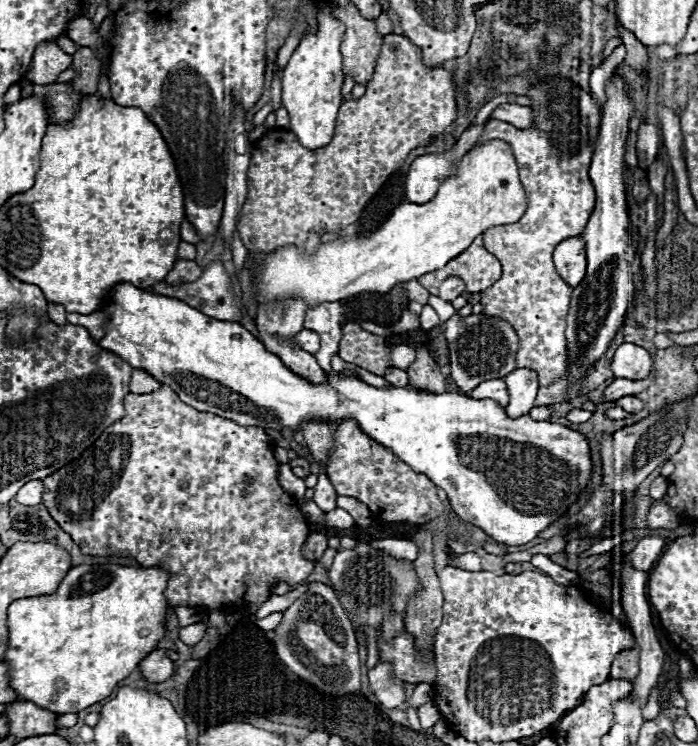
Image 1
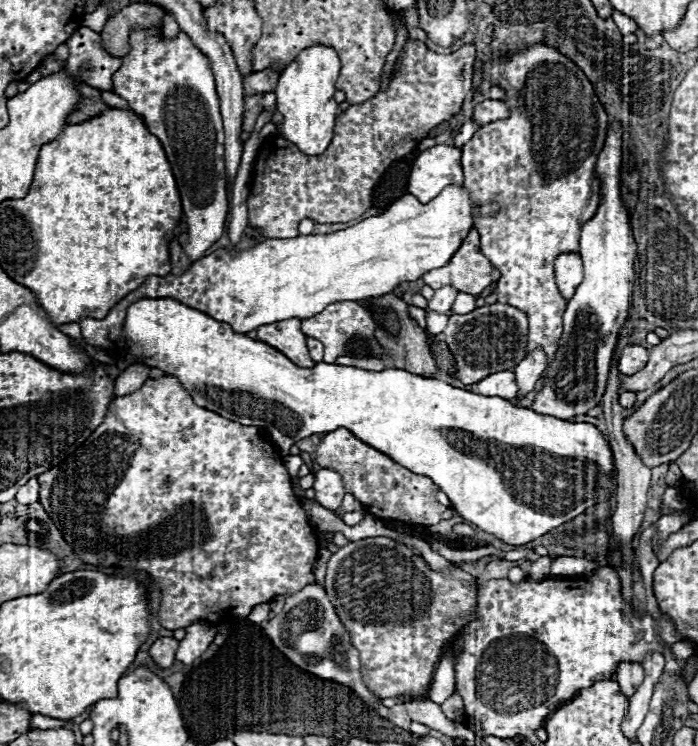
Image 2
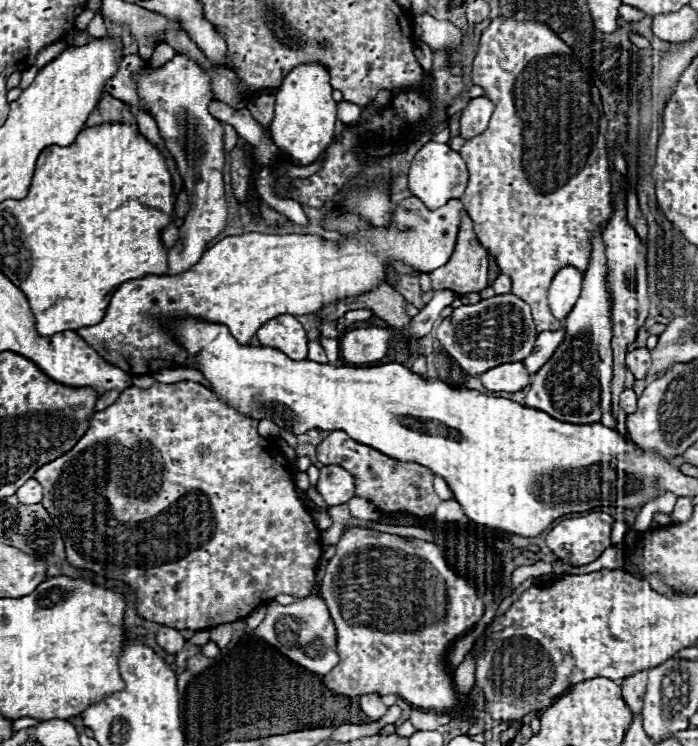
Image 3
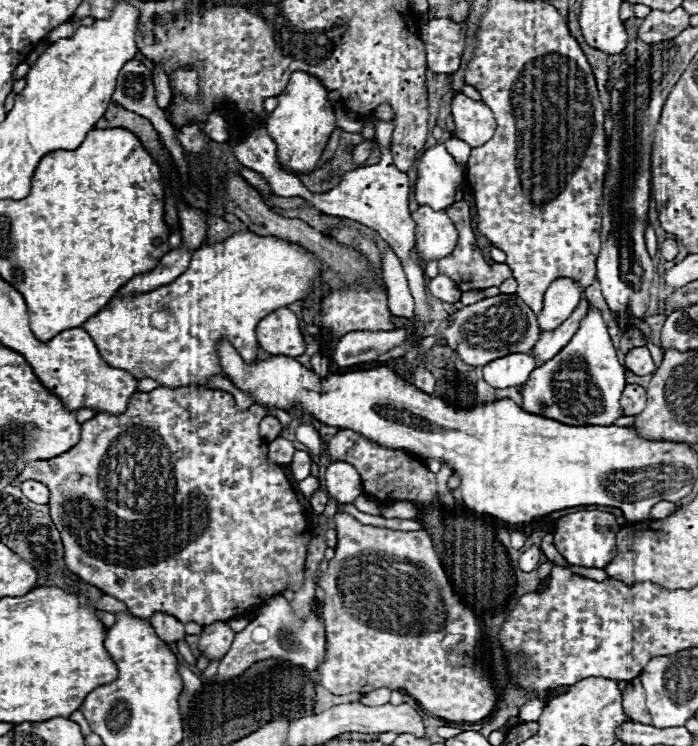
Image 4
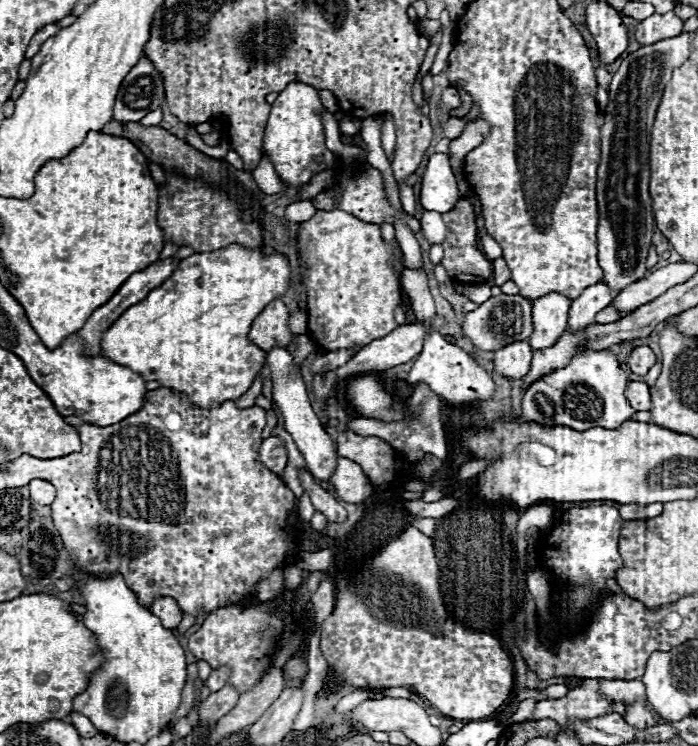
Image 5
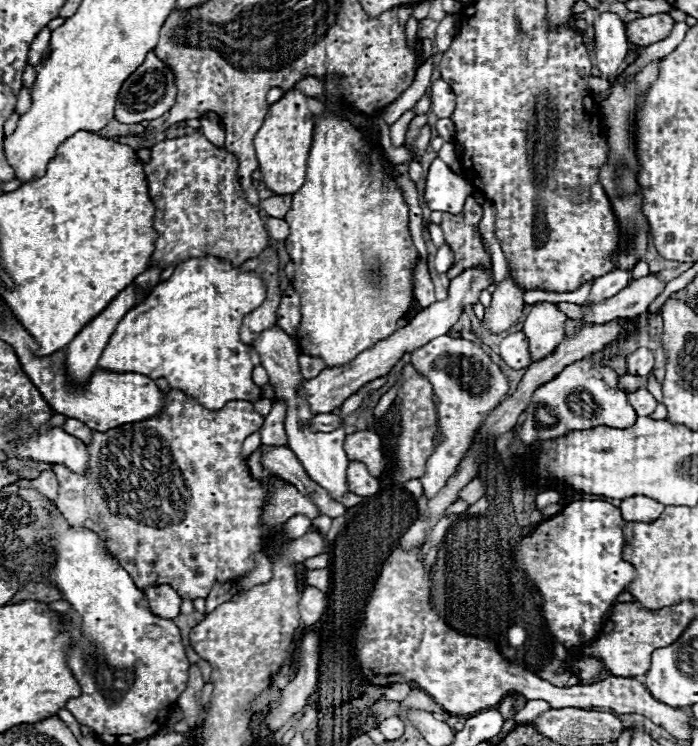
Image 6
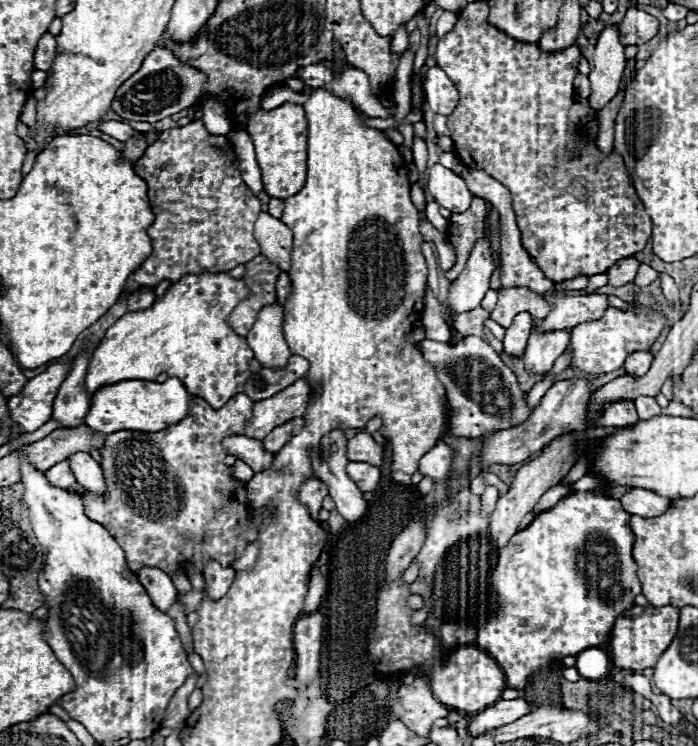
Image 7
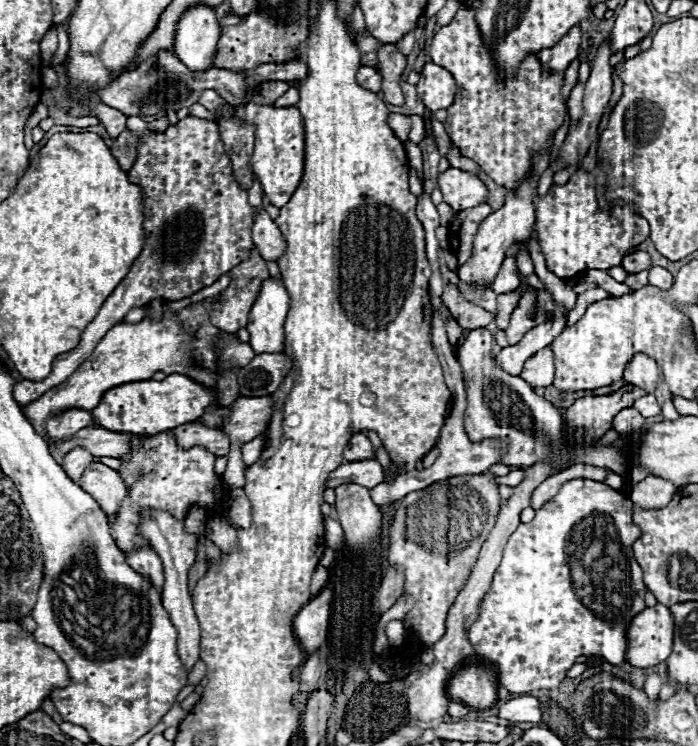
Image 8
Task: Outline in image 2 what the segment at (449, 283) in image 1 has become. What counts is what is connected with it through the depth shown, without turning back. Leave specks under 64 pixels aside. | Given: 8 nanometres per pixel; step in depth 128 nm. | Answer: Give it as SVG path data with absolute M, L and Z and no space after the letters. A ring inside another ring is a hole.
M442 286L442 288L438 288L436 292L434 292L434 296L432 296L432 300L428 302L428 312L436 312L436 314L444 314L444 312L448 312L450 308L452 308L452 304L454 304L454 300L456 300L456 294L458 294L458 290L454 290L452 286Z

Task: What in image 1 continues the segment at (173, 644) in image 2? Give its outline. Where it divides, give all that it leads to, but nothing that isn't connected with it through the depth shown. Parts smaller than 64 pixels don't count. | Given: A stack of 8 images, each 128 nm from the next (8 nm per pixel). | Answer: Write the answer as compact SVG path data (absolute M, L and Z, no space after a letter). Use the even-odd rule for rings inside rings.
M158 648L158 650L152 650L140 662L140 670L142 670L144 680L148 680L148 682L162 682L162 680L172 676L174 662L168 658L166 648Z

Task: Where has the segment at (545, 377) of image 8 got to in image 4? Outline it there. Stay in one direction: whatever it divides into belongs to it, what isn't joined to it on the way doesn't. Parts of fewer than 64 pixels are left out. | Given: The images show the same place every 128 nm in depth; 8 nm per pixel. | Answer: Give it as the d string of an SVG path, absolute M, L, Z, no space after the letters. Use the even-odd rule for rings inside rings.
M558 278L550 284L544 296L544 308L538 314L538 324L542 332L550 332L558 328L578 306L580 296L584 294L582 288L578 288L570 278Z

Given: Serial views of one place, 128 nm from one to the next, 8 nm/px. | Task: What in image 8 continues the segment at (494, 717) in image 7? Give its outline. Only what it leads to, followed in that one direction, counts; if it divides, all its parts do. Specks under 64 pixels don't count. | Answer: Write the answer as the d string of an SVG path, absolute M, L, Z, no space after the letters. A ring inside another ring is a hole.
M518 696L500 704L500 718L510 722L530 722L542 724L542 706L534 696Z

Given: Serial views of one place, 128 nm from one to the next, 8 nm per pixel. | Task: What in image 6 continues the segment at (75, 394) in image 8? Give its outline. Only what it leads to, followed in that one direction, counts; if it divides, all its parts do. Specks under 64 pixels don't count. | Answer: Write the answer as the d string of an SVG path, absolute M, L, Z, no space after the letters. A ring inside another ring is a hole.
M208 256L208 258L190 258L190 260L182 262L166 282L160 282L140 304L136 304L132 310L126 312L126 316L118 322L114 334L110 336L110 340L108 340L108 344L106 344L106 348L104 348L102 356L100 356L100 360L98 360L96 370L118 372L118 374L124 374L124 372L138 372L138 374L144 374L144 376L148 376L148 378L152 378L152 380L156 380L156 378L166 378L168 384L170 384L170 388L182 390L184 394L196 398L196 400L198 400L202 406L206 406L208 410L220 410L220 408L222 408L226 402L230 402L230 400L256 402L256 400L260 400L260 386L256 386L256 384L252 382L252 368L260 364L260 356L258 356L258 352L256 352L252 346L244 344L238 334L240 334L240 326L242 326L244 314L248 314L250 310L254 310L254 306L260 306L260 304L264 302L264 298L266 298L266 286L264 286L264 282L262 282L254 272L238 272L236 266L232 266L232 264L228 264L228 262L222 262L222 260L218 260L218 258L210 258L210 256Z

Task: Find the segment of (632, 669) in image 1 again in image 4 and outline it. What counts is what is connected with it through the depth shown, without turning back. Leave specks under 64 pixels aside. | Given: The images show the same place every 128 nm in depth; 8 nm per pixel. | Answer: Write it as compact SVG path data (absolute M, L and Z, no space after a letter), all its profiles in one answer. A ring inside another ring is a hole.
M634 678L622 696L622 706L624 706L624 714L632 720L632 722L640 722L640 724L648 724L650 722L650 712L644 704L644 690L642 684L638 682L638 678Z

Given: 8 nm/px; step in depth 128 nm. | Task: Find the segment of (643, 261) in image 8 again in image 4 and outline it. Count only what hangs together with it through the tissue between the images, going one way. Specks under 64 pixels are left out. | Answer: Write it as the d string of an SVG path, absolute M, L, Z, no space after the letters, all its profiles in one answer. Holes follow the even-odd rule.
M582 296L576 310L570 314L570 318L562 326L558 326L558 330L540 334L540 340L534 346L534 352L536 352L534 356L538 362L546 362L546 360L554 358L554 354L558 354L558 350L562 350L562 346L566 346L570 342L570 338L580 328L580 320L588 314L588 306L590 304L588 304L586 296Z

